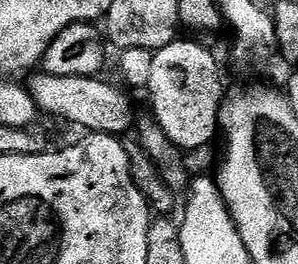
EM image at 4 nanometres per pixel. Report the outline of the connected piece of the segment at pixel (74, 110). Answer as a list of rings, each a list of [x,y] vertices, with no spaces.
[[[36,72],[29,78],[32,79],[26,82],[26,89],[41,115],[49,114],[52,118],[73,122],[81,126],[84,132],[93,134],[124,136],[131,126],[133,129],[131,100],[118,87],[108,82],[99,82],[99,77],[54,76]]]

